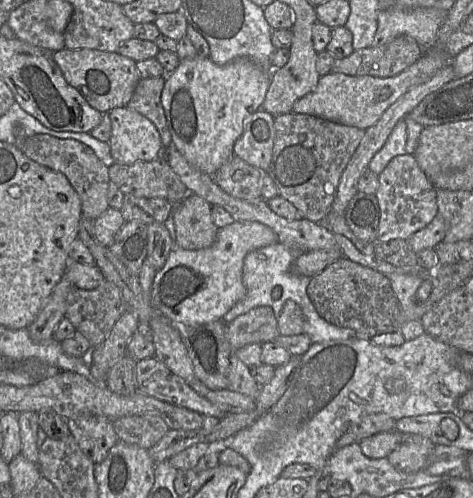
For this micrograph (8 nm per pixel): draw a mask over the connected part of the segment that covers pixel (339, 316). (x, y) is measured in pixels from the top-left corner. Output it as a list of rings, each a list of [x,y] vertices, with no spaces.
[[[341,257],[312,276],[307,294],[318,314],[328,323],[356,332],[393,332],[405,323],[404,313],[387,276]]]

